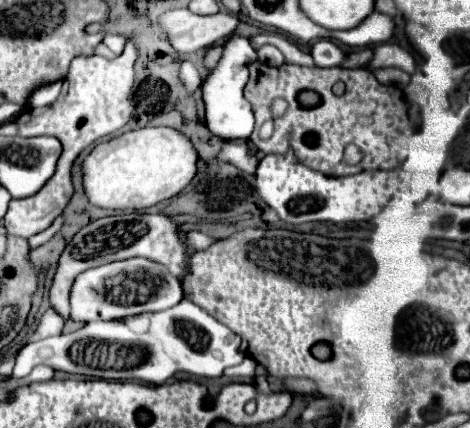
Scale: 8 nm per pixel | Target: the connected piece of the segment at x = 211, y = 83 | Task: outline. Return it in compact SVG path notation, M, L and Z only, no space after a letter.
M230 36L224 42L224 54L218 66L212 70L212 74L204 80L204 102L206 102L206 124L208 128L224 138L224 140L236 140L236 138L248 138L254 130L254 114L244 98L244 86L248 82L248 64L256 60L256 52L250 46L248 38L244 36Z

